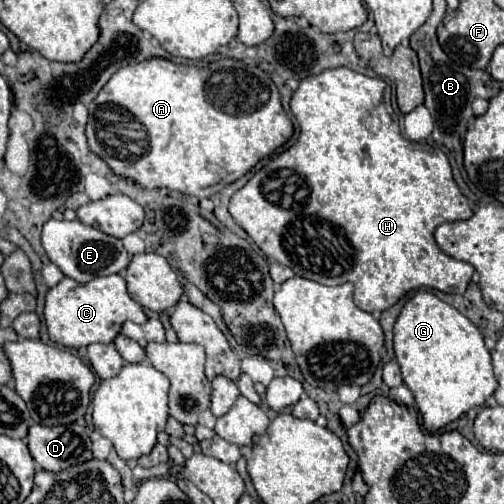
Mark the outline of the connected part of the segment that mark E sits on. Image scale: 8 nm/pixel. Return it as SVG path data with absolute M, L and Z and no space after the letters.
M48 220L42 228L42 248L50 262L54 262L64 276L74 278L80 284L90 282L90 278L96 276L108 276L118 274L130 264L130 254L122 246L122 240L112 238L92 226L82 224L80 220Z

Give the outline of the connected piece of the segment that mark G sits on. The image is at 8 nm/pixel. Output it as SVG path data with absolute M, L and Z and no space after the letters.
M419 289L404 304L394 324L394 354L402 370L402 380L412 390L428 432L440 430L460 418L468 408L484 404L498 388L490 352L484 346L480 330L428 289Z

